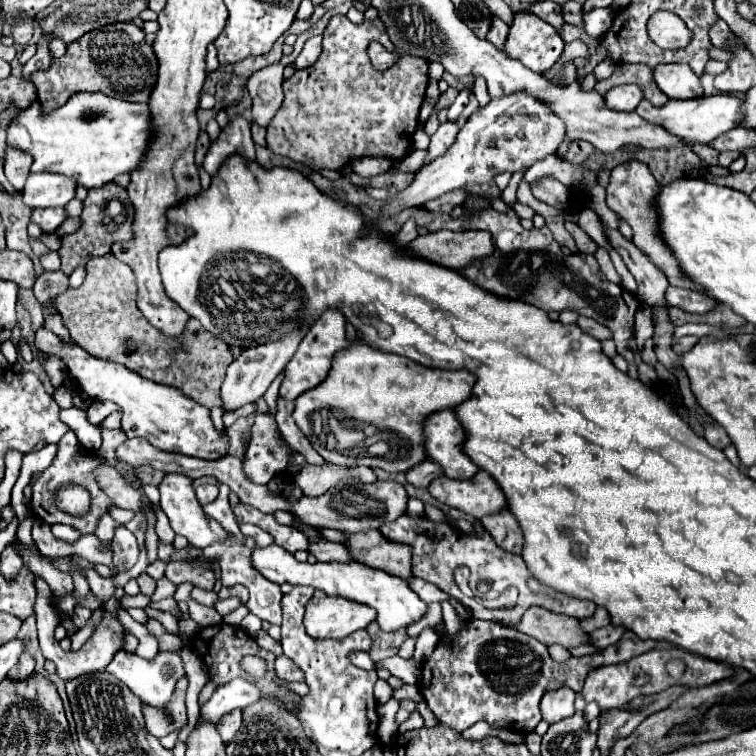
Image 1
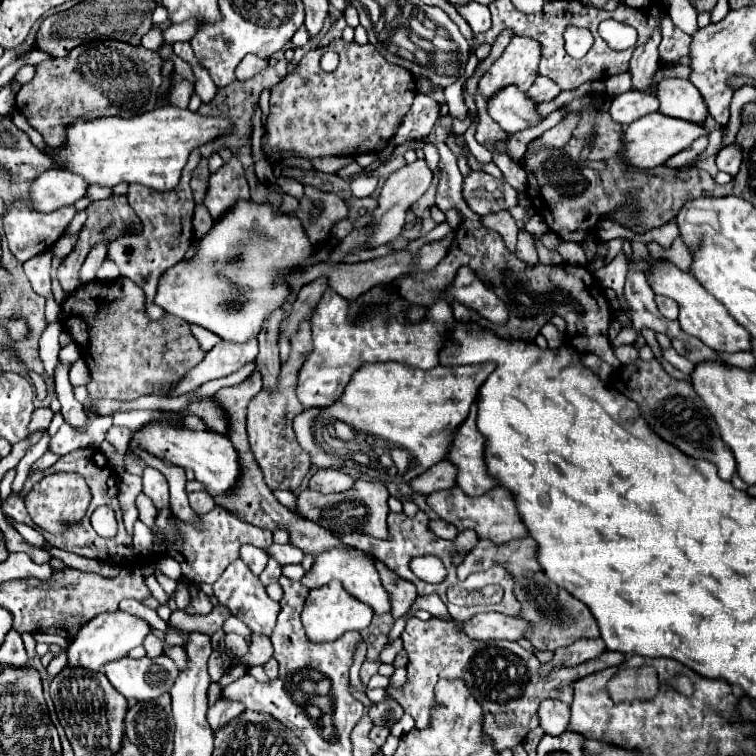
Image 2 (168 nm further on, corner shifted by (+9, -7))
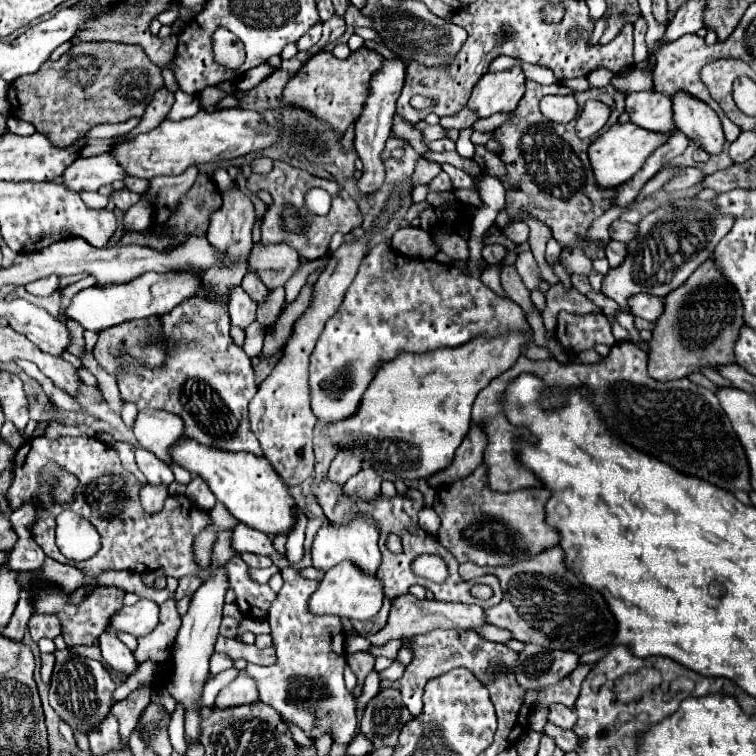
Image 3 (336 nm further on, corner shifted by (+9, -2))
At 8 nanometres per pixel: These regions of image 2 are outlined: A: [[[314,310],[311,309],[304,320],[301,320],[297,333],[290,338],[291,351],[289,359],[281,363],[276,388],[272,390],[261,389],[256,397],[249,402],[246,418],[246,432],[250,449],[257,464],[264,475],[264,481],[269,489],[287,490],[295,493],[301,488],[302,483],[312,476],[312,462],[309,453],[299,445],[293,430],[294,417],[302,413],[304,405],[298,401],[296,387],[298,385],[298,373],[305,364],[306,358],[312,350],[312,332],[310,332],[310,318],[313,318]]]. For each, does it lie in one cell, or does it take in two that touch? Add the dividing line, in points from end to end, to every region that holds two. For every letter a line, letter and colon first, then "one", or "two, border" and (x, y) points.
A: one

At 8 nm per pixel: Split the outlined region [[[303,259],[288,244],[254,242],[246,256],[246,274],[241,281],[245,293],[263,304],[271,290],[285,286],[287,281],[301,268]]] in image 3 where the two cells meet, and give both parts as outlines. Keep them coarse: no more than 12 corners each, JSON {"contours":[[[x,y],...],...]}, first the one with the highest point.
{"contours":[[[254,242],[246,272],[268,290],[285,286],[303,259],[288,244]],[[246,272],[241,286],[256,305],[263,304],[270,290],[255,273]]]}

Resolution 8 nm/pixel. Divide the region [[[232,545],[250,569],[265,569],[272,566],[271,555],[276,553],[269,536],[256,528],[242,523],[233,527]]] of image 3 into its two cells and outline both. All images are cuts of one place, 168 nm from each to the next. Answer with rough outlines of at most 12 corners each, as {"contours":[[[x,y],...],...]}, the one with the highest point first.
{"contours":[[[239,523],[232,530],[237,556],[276,553],[267,534]],[[242,552],[240,558],[250,569],[272,566],[270,556]]]}

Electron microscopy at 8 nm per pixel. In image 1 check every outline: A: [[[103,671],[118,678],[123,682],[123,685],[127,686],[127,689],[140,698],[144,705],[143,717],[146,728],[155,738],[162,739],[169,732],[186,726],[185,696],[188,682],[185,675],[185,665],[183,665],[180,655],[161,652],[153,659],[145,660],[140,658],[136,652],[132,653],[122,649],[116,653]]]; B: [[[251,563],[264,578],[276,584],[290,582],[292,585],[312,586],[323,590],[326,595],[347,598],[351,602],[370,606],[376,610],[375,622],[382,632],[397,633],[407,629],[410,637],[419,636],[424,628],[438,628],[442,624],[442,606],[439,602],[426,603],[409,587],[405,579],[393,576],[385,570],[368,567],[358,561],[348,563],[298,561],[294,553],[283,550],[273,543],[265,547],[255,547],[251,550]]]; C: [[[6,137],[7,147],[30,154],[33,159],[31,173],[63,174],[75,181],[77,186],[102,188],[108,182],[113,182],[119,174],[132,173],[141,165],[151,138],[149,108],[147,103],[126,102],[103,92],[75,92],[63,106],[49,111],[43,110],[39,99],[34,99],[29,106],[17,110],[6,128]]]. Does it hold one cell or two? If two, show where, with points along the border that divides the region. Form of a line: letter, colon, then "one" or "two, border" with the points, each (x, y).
A: two, border (184, 675), (175, 683), (173, 694), (164, 709), (144, 708)
B: two, border (429, 603), (424, 615), (407, 629)
C: one

